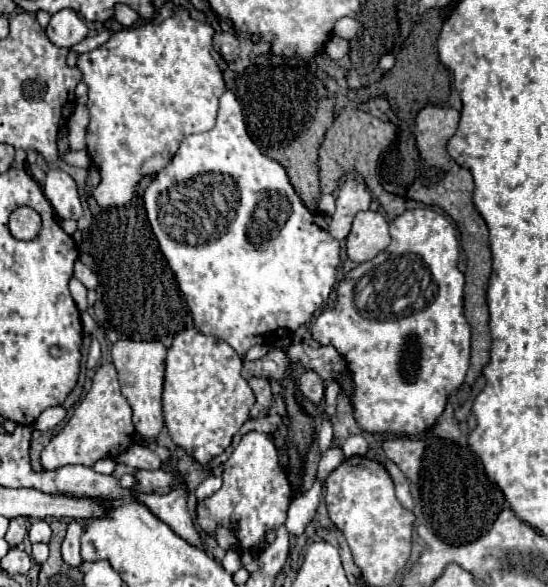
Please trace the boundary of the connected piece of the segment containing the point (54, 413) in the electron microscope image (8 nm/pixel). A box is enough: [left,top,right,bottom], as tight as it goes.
[33,406,65,432]

